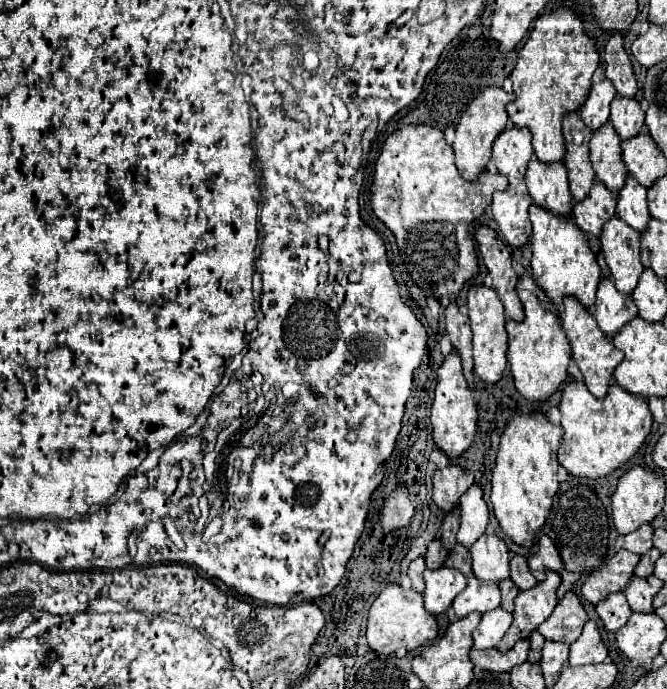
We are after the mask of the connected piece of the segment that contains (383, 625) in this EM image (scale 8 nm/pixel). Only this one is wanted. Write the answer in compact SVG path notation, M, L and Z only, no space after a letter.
M388 583L388 587L378 595L368 611L366 639L376 653L390 655L400 647L412 651L430 645L438 635L438 623L432 613L424 609L424 597L414 589L402 589L398 583Z

